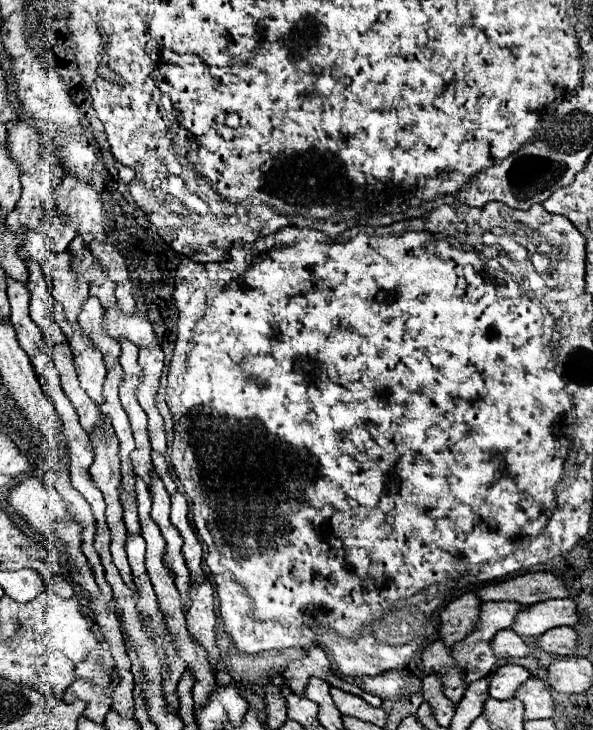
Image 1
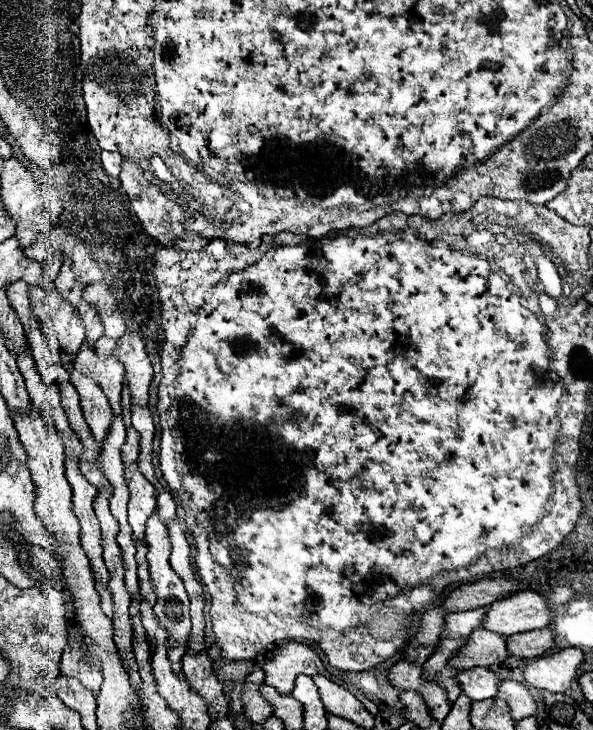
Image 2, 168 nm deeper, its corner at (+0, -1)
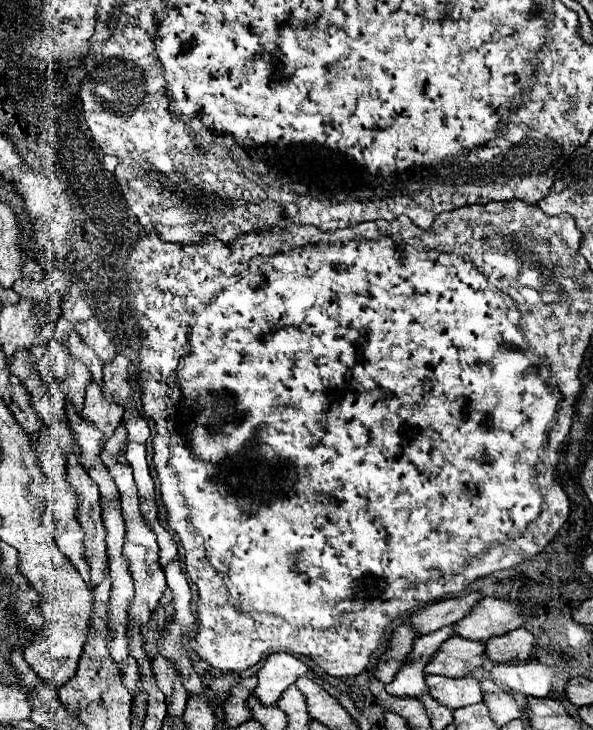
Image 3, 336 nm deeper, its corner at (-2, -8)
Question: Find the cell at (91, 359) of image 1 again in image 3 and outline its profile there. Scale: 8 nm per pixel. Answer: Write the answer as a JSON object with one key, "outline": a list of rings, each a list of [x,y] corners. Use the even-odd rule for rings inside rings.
{"outline":[[[68,400],[66,404],[66,418],[70,428],[74,430],[74,434],[78,436],[78,444],[82,444],[82,466],[86,468],[86,472],[90,472],[90,478],[98,484],[100,492],[102,492],[102,502],[118,498],[118,488],[114,484],[114,478],[110,476],[108,468],[104,466],[100,454],[102,454],[102,432],[98,428],[94,428],[92,422],[84,420],[76,410],[72,400]]]}

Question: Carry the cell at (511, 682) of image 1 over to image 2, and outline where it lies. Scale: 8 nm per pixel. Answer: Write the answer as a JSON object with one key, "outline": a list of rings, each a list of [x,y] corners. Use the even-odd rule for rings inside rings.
{"outline":[[[472,667],[468,671],[460,671],[456,675],[456,681],[460,685],[460,691],[470,701],[482,701],[494,697],[500,683],[500,679],[486,667]]]}

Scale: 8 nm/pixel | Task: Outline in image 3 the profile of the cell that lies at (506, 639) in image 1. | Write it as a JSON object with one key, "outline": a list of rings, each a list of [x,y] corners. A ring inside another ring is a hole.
{"outline":[[[454,636],[454,640],[448,640],[448,644],[438,650],[438,656],[430,662],[426,672],[448,678],[462,678],[468,676],[474,668],[484,668],[488,664],[490,658],[482,642]]]}

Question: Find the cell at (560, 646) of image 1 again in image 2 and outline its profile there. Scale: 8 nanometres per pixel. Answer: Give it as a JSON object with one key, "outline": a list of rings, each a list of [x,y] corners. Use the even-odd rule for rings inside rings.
{"outline":[[[536,629],[532,633],[518,633],[516,637],[508,637],[506,645],[510,655],[532,659],[554,647],[554,635],[550,629]]]}

